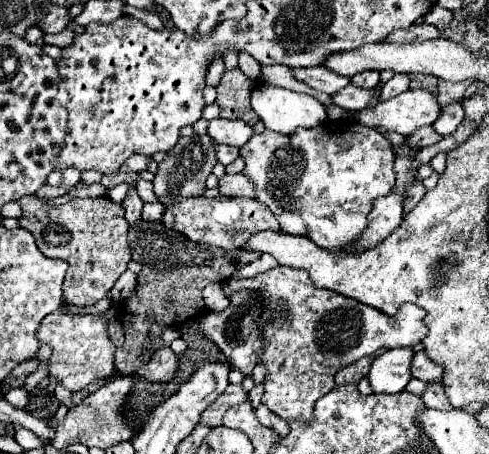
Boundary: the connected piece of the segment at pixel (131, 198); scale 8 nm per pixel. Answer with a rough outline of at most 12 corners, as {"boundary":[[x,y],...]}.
{"boundary":[[135,184],[127,198],[121,202],[125,208],[125,218],[133,222],[141,220],[143,200],[137,196]]}

